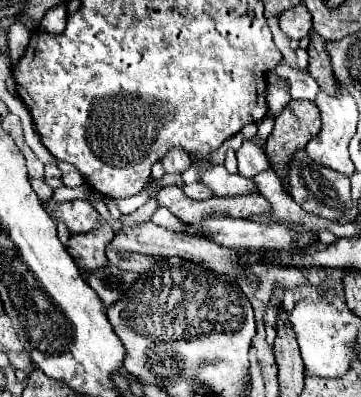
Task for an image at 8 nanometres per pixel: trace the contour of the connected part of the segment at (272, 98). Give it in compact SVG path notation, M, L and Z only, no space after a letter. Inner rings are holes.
M271 87L269 93L267 93L267 105L269 105L269 109L273 111L275 117L285 109L285 105L289 101L291 101L291 95L283 87Z

